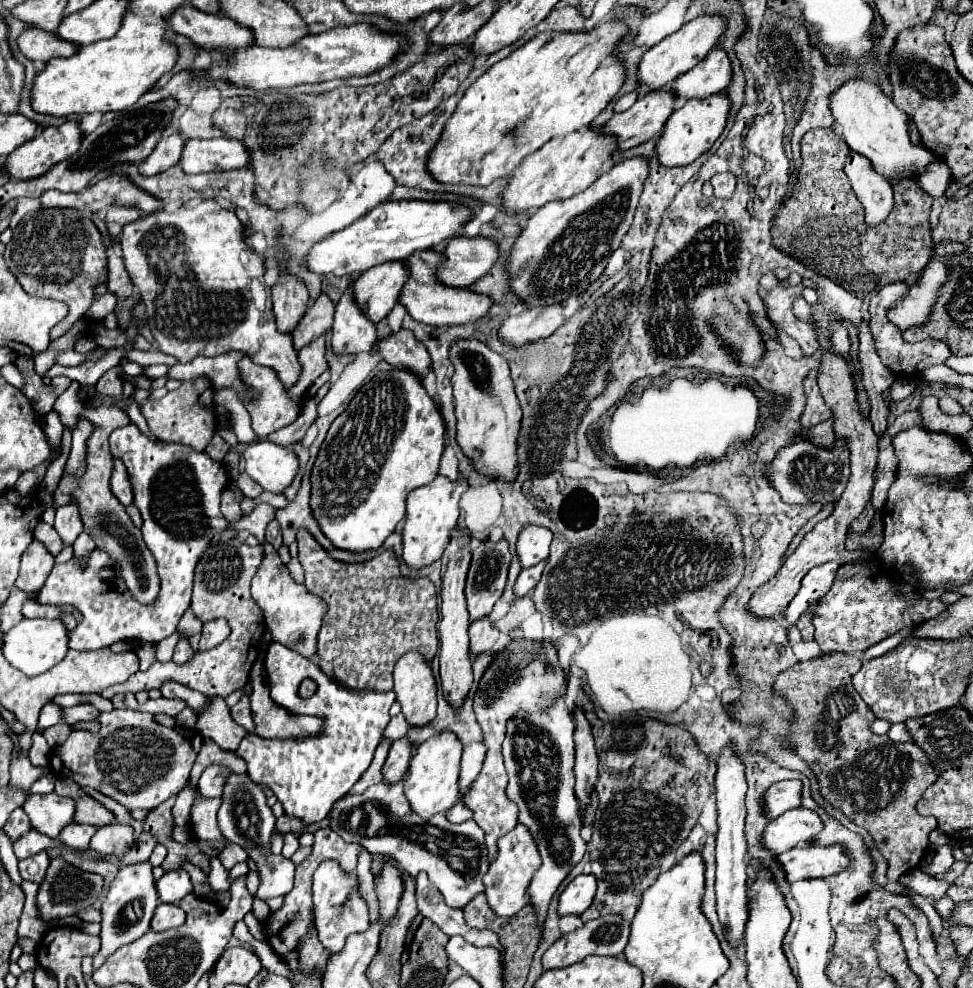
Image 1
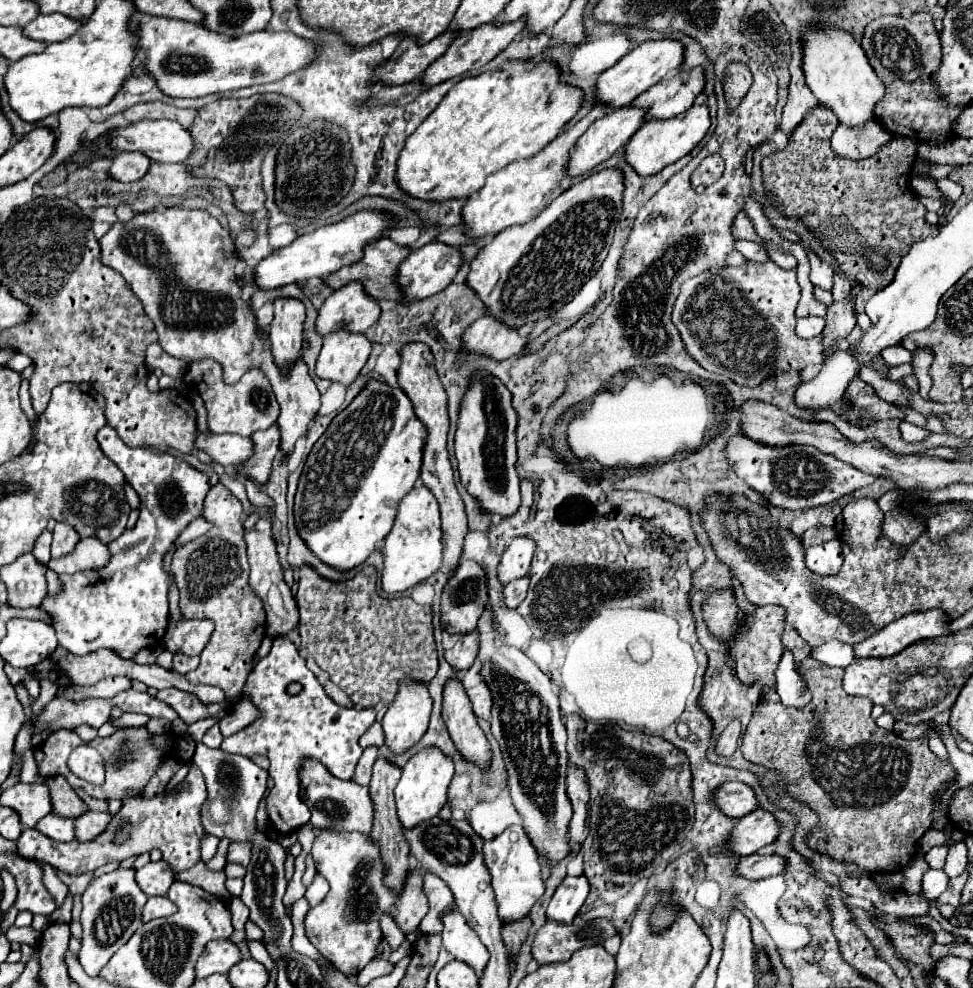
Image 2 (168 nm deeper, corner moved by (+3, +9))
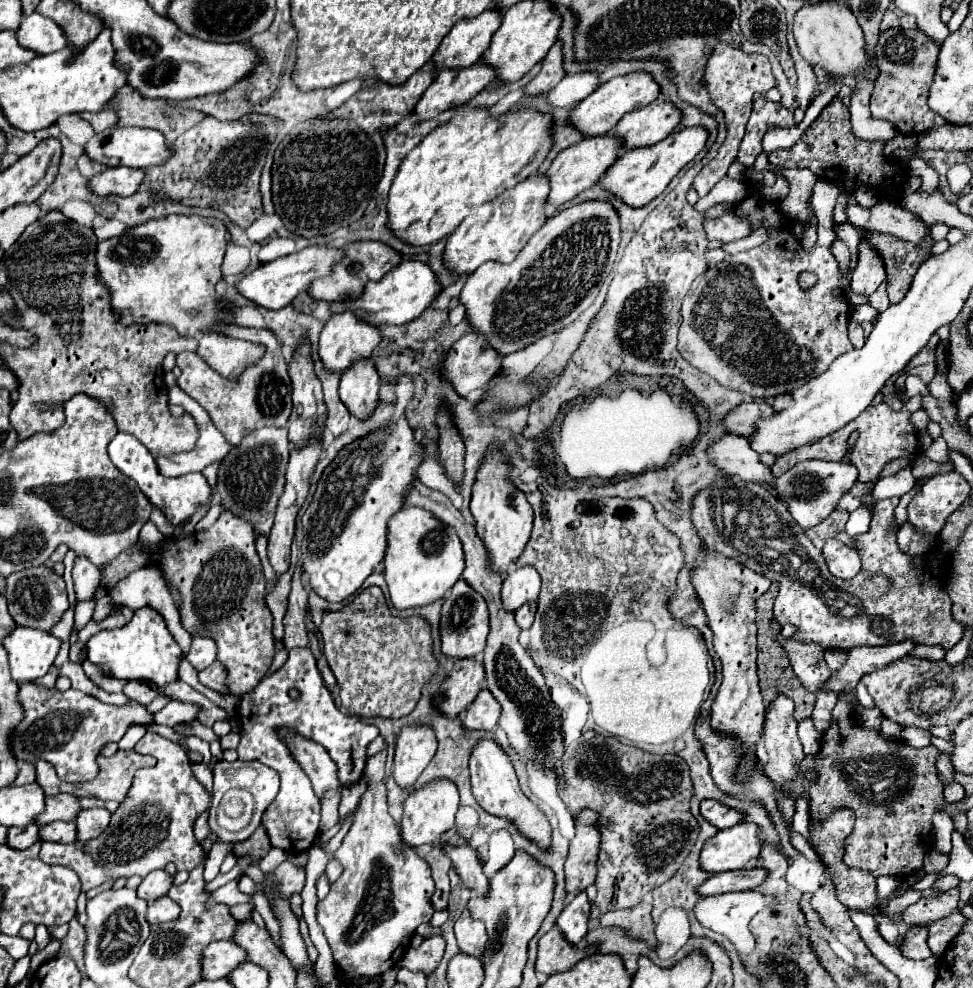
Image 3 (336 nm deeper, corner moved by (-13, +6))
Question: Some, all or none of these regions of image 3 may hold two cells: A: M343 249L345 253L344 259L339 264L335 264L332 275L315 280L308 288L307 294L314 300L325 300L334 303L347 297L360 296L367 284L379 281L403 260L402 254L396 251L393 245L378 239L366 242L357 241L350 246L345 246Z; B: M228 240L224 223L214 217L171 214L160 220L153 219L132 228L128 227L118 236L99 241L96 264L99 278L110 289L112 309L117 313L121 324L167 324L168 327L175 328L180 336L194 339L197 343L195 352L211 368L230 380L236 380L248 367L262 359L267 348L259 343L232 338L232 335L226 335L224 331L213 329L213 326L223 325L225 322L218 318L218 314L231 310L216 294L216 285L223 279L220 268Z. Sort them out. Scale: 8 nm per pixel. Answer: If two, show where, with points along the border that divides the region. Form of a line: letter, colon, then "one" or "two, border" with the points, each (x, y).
A: one
B: one

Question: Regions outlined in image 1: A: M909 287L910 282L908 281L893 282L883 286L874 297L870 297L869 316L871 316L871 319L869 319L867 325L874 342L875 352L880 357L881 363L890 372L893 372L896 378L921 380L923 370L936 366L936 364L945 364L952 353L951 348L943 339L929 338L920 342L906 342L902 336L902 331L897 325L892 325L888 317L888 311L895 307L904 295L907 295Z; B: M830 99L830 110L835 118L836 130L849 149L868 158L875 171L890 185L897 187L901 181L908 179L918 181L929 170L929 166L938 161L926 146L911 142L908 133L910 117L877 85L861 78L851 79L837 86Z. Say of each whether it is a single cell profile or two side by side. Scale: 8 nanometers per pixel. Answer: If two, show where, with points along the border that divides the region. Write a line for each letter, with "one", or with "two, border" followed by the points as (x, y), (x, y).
A: one
B: one

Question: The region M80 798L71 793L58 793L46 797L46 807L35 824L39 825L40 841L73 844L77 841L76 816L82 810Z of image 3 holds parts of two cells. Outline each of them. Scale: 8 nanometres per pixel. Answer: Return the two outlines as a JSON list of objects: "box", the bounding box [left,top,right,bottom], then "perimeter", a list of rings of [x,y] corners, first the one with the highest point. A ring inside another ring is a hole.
[{"box":[36,793,82,825],"perimeter":[[[58,793],[46,797],[46,807],[36,820],[36,825],[50,824],[55,821],[76,821],[76,816],[82,810],[80,798],[71,793]]]},{"box":[39,821,77,844],"perimeter":[[[55,821],[39,825],[40,841],[73,844],[77,841],[75,821]]]}]

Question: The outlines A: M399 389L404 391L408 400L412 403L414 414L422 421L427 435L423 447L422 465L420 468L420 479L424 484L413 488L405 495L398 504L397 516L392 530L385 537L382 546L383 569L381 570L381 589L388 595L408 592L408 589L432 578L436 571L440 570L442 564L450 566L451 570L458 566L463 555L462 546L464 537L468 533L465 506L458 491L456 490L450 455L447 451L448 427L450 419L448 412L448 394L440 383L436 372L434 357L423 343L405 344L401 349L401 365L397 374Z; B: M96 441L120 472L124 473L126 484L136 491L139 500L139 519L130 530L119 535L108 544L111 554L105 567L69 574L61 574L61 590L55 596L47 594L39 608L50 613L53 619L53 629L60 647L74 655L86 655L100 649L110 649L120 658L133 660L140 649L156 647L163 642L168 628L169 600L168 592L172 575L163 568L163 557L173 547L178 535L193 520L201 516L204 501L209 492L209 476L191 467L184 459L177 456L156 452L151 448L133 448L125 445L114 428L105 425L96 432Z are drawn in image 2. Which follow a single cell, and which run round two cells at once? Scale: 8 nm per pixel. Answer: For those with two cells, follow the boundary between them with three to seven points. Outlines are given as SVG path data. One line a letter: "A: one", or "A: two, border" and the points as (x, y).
A: two, border (423, 486), (432, 493), (437, 502), (440, 516), (443, 563)
B: one

